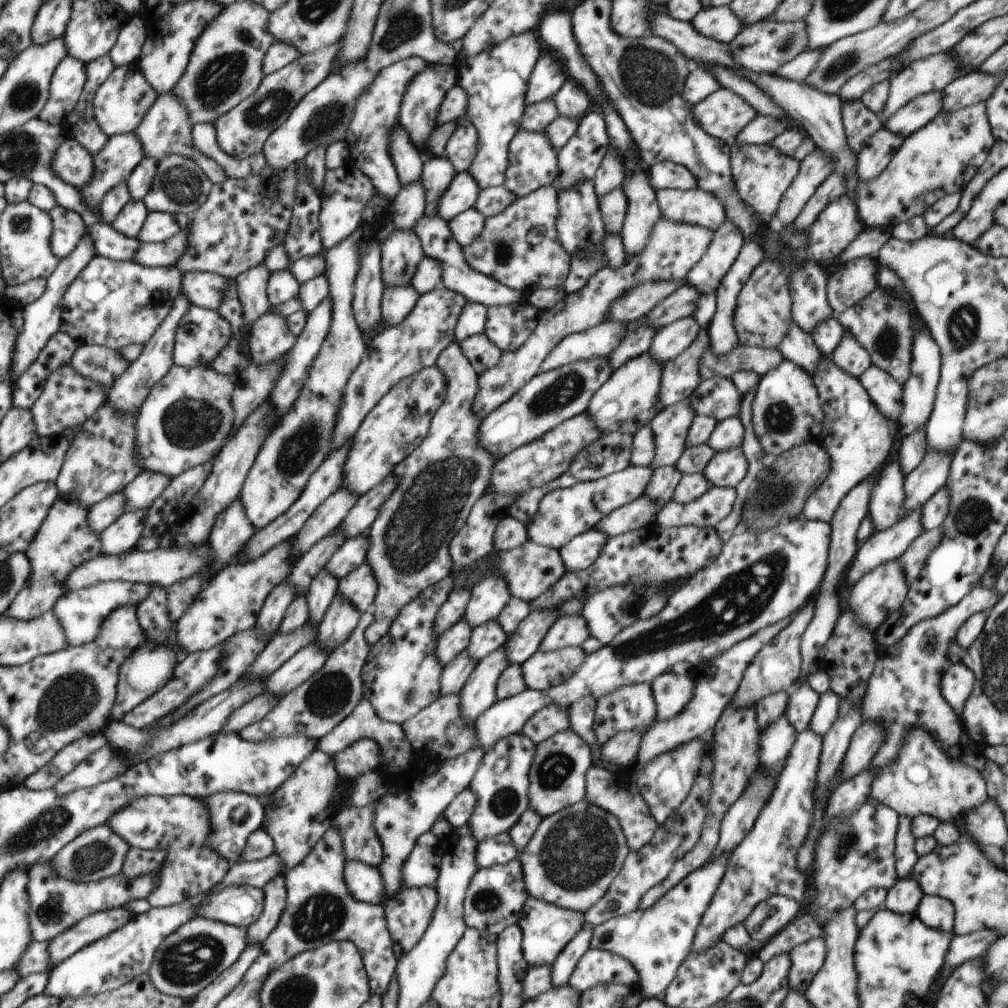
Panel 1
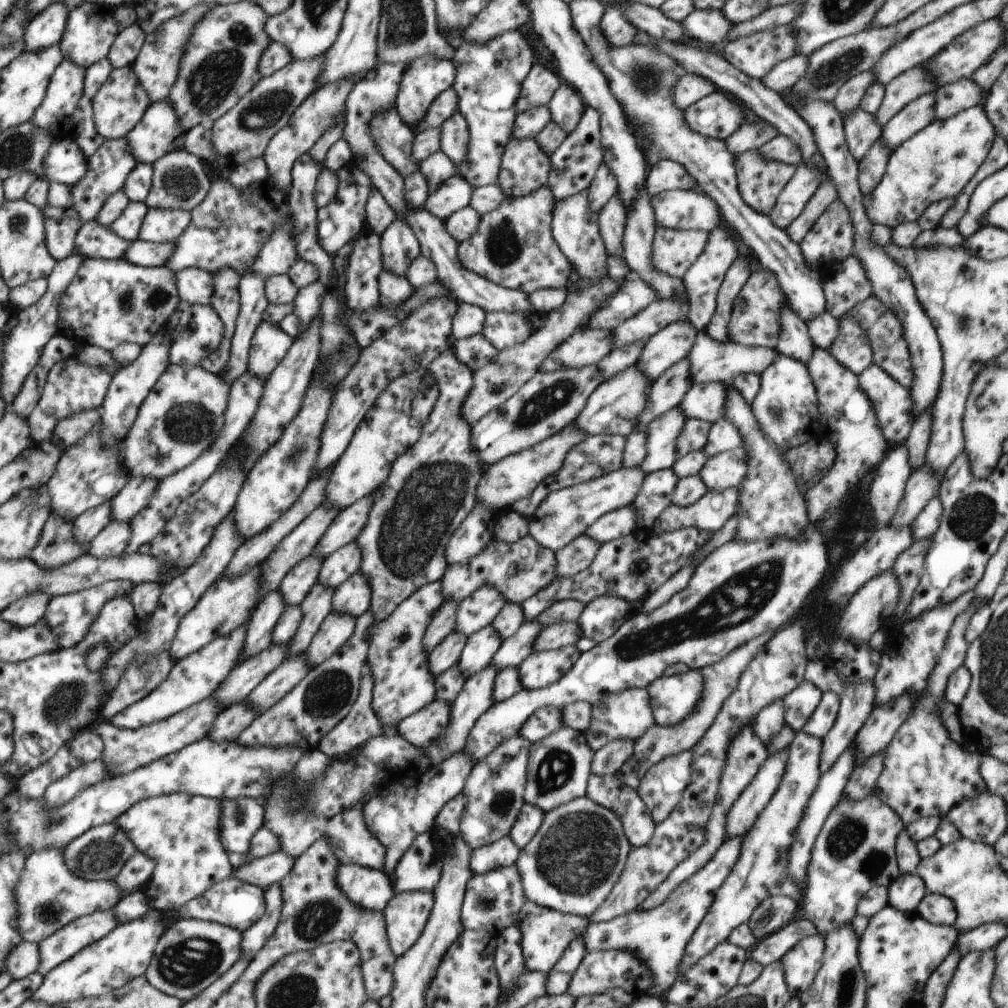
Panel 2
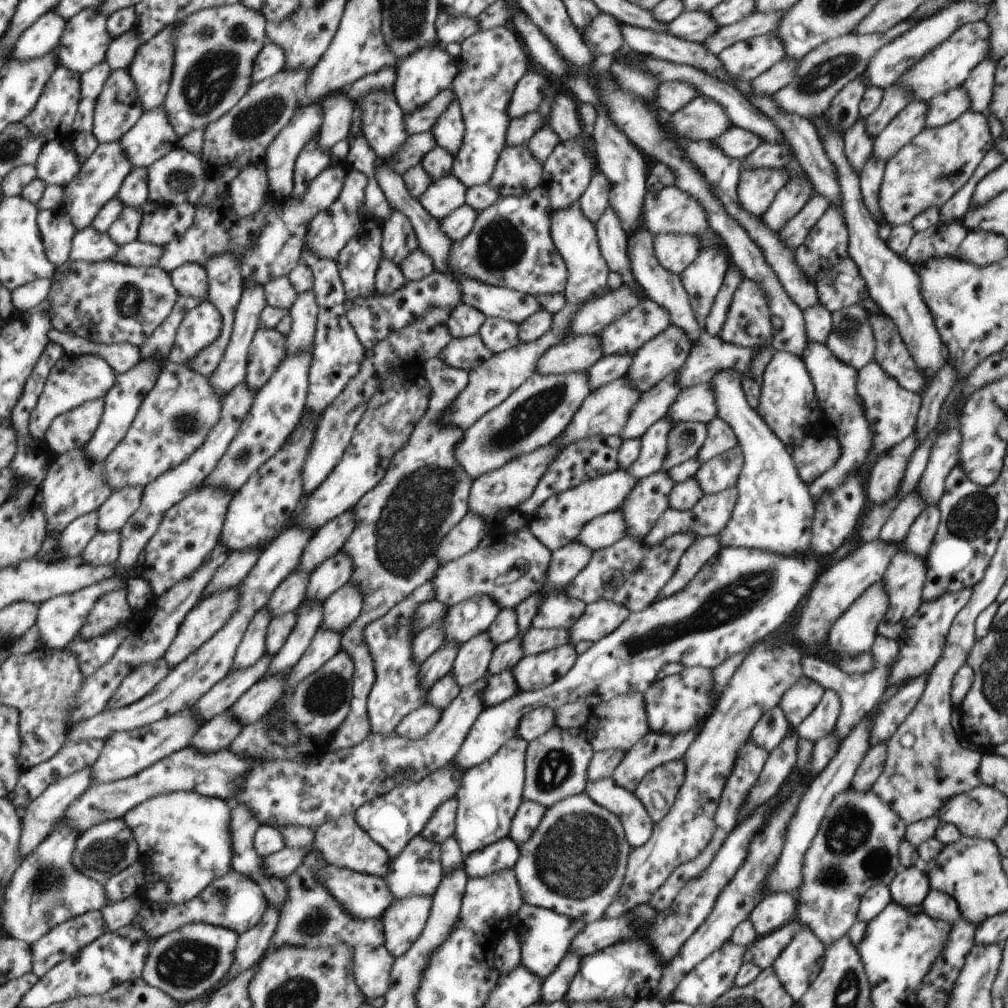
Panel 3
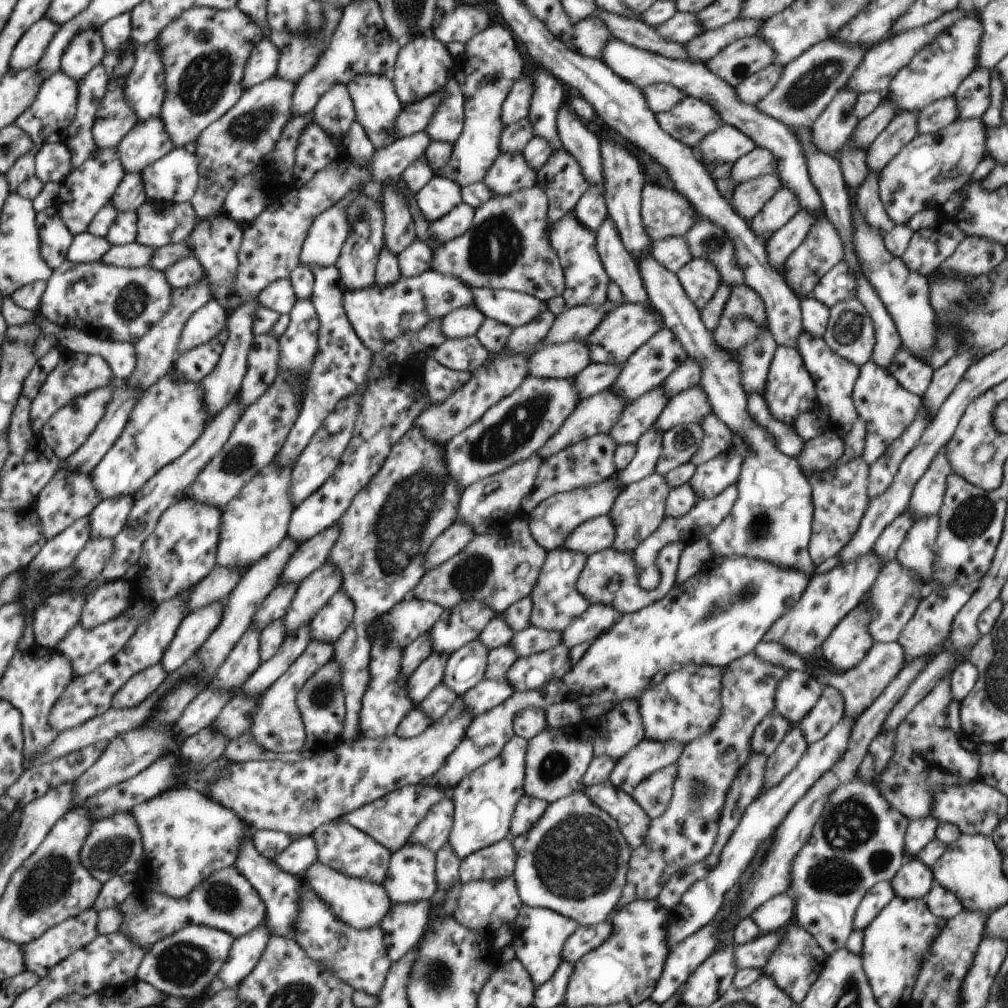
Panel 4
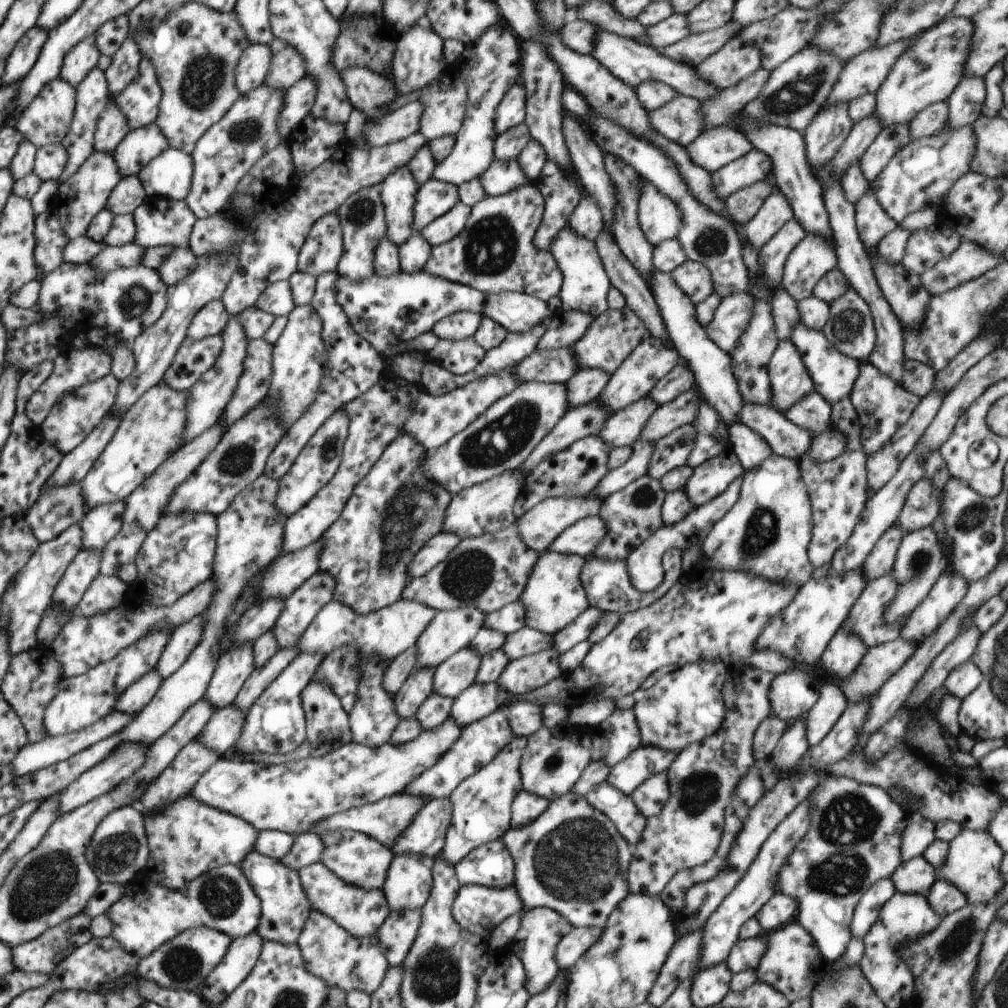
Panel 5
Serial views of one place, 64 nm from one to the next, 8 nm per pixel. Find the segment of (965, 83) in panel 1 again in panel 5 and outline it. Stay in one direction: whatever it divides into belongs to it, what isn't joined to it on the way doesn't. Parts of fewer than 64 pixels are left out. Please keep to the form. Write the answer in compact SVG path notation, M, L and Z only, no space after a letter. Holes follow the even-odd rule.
M938 101L923 108L910 121L910 141L939 133L948 124L948 102Z

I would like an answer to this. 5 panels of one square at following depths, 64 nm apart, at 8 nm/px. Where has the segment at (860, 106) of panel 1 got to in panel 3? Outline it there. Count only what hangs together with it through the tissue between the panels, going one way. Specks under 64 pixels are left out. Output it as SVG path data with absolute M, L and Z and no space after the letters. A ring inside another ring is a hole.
M865 118L859 120L843 135L844 155L850 167L858 176L864 169L866 162L873 154L873 142L876 136L872 137L865 130Z

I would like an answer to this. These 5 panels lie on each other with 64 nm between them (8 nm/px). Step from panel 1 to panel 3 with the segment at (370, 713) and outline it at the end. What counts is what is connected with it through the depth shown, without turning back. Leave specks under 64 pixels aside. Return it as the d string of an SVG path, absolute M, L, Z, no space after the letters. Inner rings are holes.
M437 357L424 362L423 369L431 391L429 408L416 424L408 443L394 454L384 477L353 507L355 527L339 549L351 559L351 582L357 587L363 606L341 639L341 650L353 663L350 711L344 729L332 736L326 752L351 748L371 735L367 697L374 685L375 673L364 630L433 578L440 566L435 558L437 546L467 515L467 501L474 481L456 463L453 454L464 431L442 425L441 414L464 391L469 373L451 368Z

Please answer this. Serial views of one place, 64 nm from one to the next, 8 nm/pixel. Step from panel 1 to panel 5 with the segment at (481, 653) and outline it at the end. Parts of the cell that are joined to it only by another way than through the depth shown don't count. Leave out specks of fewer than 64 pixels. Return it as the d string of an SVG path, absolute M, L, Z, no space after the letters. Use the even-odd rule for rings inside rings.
M470 646L459 650L436 667L433 692L455 699L474 684L480 662L482 656L470 650Z

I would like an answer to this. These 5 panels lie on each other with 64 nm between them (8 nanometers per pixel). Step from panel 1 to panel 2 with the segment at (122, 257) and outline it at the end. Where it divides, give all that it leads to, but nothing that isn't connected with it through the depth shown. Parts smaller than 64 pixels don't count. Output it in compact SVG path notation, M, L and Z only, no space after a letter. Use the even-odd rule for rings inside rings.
M96 220L82 224L75 237L74 255L82 259L121 259L130 242L119 238Z

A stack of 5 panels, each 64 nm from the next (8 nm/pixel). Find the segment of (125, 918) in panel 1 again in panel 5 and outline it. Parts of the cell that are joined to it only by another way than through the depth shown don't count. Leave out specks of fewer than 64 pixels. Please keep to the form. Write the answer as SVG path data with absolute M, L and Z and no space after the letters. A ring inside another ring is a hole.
M80 913L75 917L69 918L59 925L53 926L43 933L42 937L35 938L34 941L23 943L12 947L12 964L14 968L24 972L34 972L40 974L51 974L59 962L72 954L74 950L92 940L90 924L92 918Z

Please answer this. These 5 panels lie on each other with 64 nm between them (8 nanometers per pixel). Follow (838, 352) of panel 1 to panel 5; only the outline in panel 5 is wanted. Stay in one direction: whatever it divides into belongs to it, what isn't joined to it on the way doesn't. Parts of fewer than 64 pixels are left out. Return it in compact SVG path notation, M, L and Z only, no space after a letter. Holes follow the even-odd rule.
M854 287L848 288L846 294L842 294L840 298L829 304L828 322L824 326L823 333L826 340L844 356L856 360L857 363L867 362L870 353L874 350L876 329L868 304L856 294Z

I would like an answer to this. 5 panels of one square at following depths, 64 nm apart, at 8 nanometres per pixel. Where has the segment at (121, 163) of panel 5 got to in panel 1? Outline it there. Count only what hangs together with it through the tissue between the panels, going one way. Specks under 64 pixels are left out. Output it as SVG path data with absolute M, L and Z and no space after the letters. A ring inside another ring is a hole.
M172 92L158 95L153 106L146 112L140 125L133 131L136 139L141 143L143 157L155 159L157 162L163 160L170 154L186 155L195 160L198 167L206 174L206 177L216 185L228 179L226 172L212 158L206 157L194 150L192 145L191 129L188 112L183 103L179 102L177 95Z

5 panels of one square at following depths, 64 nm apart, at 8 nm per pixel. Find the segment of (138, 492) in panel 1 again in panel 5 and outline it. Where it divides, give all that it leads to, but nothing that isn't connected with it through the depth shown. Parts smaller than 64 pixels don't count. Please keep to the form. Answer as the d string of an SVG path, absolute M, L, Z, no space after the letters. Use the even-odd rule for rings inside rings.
M124 500L90 509L80 522L83 527L83 548L103 550L122 528L124 510Z

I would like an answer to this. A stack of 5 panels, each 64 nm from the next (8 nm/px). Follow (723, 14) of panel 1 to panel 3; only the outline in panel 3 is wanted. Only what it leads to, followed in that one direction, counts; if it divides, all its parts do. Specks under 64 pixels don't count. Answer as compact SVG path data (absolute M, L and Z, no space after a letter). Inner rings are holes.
M684 11L675 20L667 24L667 34L687 42L700 45L710 37L717 28L709 16L709 12Z

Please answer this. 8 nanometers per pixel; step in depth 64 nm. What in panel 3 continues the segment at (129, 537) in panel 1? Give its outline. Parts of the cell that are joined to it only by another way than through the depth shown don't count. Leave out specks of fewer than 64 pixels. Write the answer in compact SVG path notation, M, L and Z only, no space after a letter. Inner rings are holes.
M98 532L88 542L81 554L82 560L87 564L98 566L112 565L119 558L120 534Z

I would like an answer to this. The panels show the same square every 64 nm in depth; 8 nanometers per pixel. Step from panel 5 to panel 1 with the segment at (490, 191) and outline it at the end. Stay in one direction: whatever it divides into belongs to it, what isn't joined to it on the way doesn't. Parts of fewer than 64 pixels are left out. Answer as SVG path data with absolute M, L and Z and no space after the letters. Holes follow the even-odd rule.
M520 130L509 145L505 182L502 185L513 197L524 197L541 187L554 185L556 176L559 176L557 151L550 145L545 130L541 132Z

